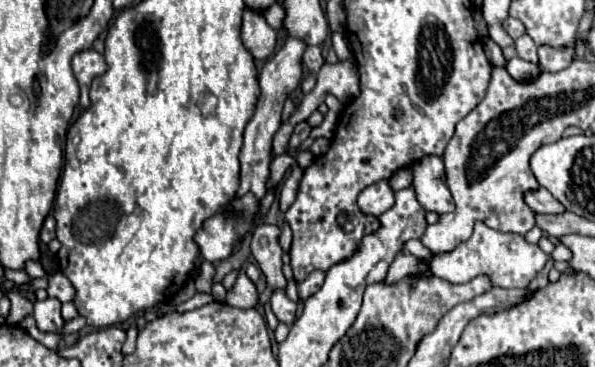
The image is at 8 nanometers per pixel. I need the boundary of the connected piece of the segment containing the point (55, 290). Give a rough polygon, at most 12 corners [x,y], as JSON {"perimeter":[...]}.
{"perimeter":[[65,274],[49,276],[49,296],[73,300],[73,284]]}

